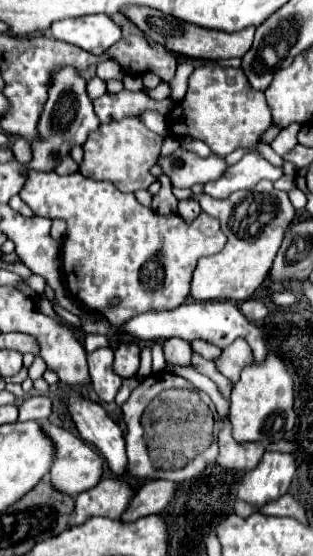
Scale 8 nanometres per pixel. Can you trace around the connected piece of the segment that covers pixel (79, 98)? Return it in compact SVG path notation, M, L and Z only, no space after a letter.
M63 66L51 78L49 100L47 100L45 110L39 120L41 140L35 142L33 160L31 160L31 164L27 164L27 168L53 170L55 158L59 158L59 154L69 154L73 144L83 144L87 140L89 132L97 130L97 126L99 126L99 118L93 110L91 98L87 96L87 80L73 66Z

